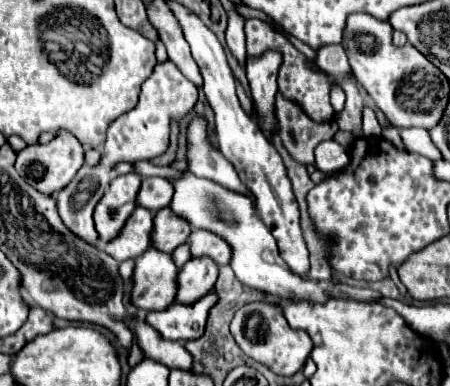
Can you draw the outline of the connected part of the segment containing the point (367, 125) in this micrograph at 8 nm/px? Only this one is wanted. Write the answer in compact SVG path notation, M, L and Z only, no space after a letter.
M366 105L362 109L362 133L364 133L364 137L380 137L380 131L382 131L382 127L376 119L374 109Z

